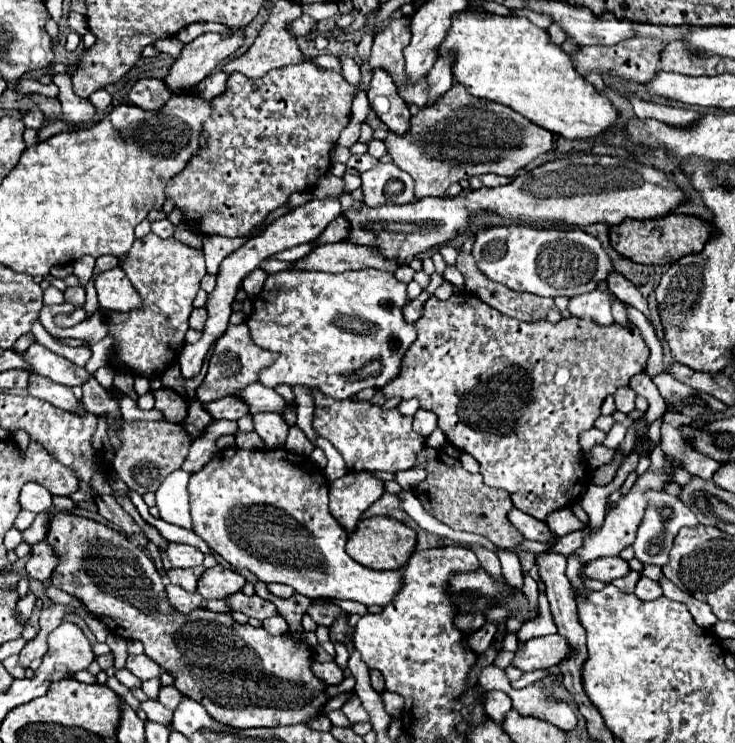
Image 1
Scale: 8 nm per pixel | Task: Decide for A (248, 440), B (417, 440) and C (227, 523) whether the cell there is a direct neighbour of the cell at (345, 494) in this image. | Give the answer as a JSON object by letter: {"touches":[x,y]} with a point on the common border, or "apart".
{"A":"apart","B":{"touches":[360,470]},"C":{"touches":[332,514]}}

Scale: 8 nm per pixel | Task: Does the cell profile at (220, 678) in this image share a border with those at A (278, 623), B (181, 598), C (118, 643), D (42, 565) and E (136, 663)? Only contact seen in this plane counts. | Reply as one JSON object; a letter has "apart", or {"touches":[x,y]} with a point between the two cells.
{"A":{"touches":[272,634]},"B":{"touches":[174,607]},"C":{"touches":[118,636]},"D":{"touches":[56,554]},"E":{"touches":[153,660]}}

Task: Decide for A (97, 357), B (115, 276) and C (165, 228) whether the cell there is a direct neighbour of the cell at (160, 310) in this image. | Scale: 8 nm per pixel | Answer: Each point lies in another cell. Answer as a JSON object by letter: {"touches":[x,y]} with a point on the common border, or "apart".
{"A":{"touches":[113,347]},"B":{"touches":[134,288]},"C":{"touches":[161,236]}}

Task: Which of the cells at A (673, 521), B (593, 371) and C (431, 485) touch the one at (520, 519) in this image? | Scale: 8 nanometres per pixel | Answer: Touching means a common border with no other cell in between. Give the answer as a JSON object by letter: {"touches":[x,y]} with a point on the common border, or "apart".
{"A":"apart","B":{"touches":[529,514]},"C":{"touches":[513,524]}}

